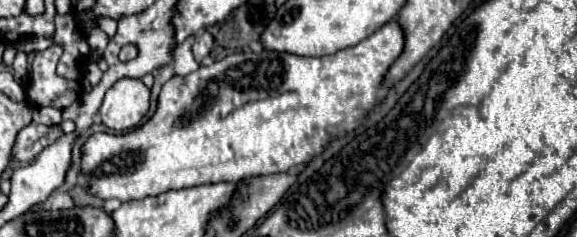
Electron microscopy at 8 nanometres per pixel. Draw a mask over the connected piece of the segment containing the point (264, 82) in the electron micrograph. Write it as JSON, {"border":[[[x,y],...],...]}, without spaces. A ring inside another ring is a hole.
{"border":[[[389,21],[389,25],[383,25],[377,33],[373,33],[371,37],[367,37],[365,41],[361,41],[355,47],[349,49],[341,49],[335,55],[327,55],[327,57],[297,57],[291,53],[269,53],[269,51],[261,51],[261,53],[233,53],[221,61],[215,61],[213,65],[205,67],[201,65],[197,71],[185,75],[185,77],[171,77],[159,95],[159,103],[157,103],[157,111],[155,115],[141,125],[135,131],[123,133],[123,135],[109,135],[109,133],[95,133],[89,137],[89,141],[83,145],[83,165],[81,165],[81,173],[91,181],[91,193],[95,193],[101,199],[119,199],[119,201],[131,201],[131,199],[145,199],[151,195],[159,195],[165,193],[169,189],[189,189],[189,187],[197,187],[197,185],[209,185],[209,183],[219,183],[219,181],[241,181],[241,177],[253,177],[257,173],[281,173],[281,171],[289,171],[291,167],[303,165],[307,161],[311,161],[311,157],[319,155],[327,143],[329,137],[341,137],[345,135],[349,129],[353,129],[363,111],[371,109],[375,103],[375,95],[381,87],[381,81],[389,69],[389,65],[399,57],[403,49],[403,37],[401,37],[401,29],[397,29],[395,21]],[[251,75],[285,75],[285,77],[251,77]],[[237,97],[249,97],[245,99],[245,103],[249,101],[249,105],[245,105],[245,109],[235,109],[237,107]]]}

